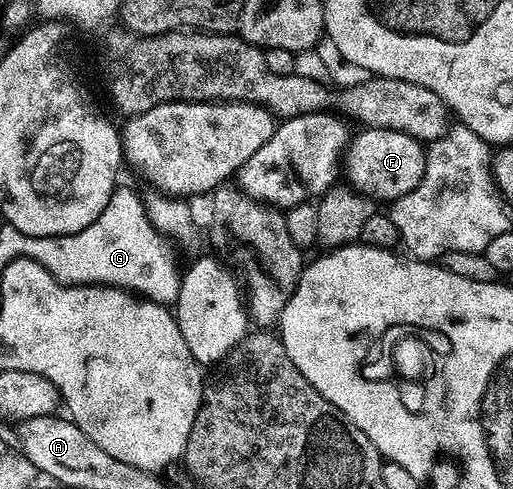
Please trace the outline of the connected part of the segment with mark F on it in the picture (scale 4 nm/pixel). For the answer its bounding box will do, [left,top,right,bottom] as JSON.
[341,128,427,204]

